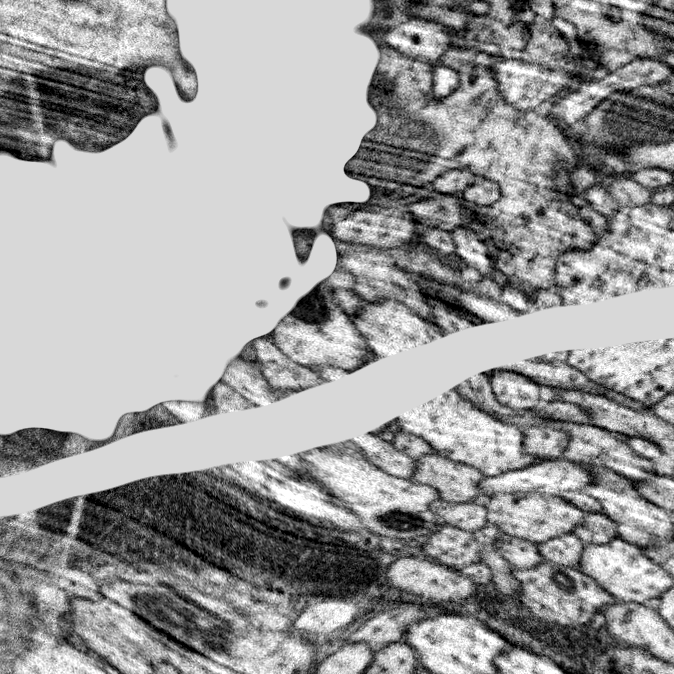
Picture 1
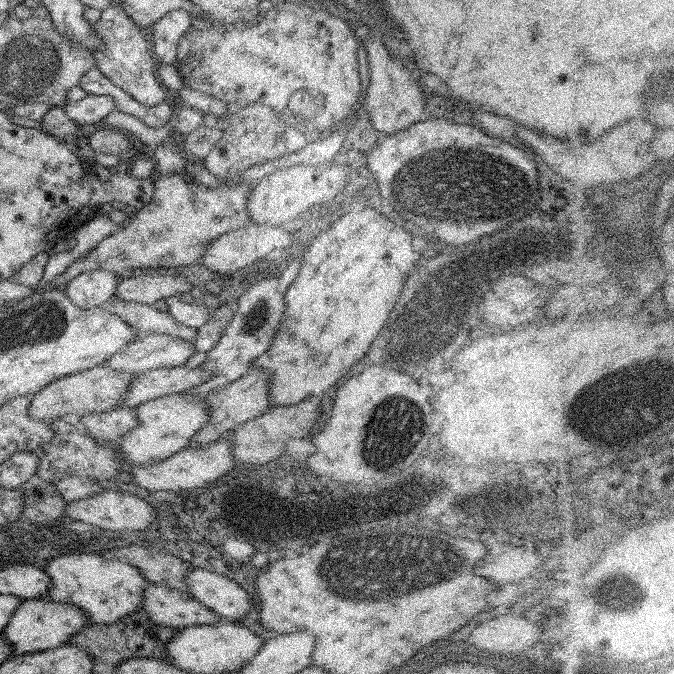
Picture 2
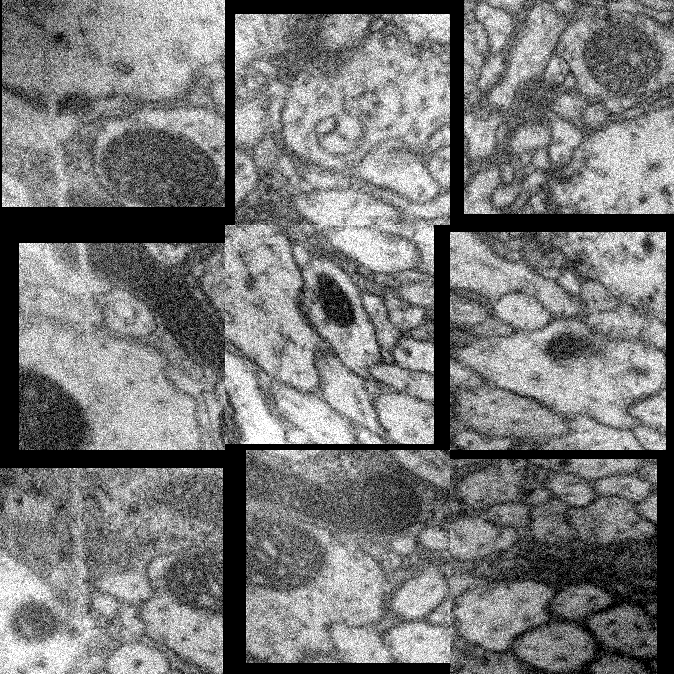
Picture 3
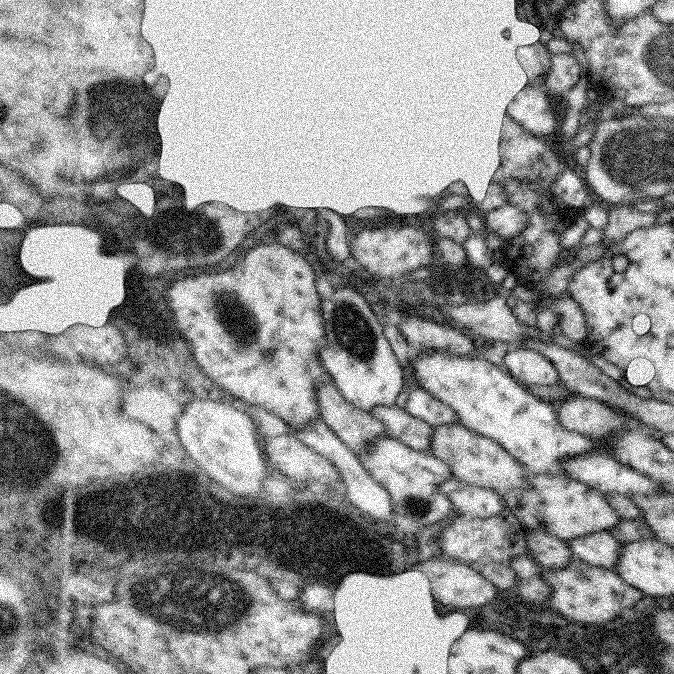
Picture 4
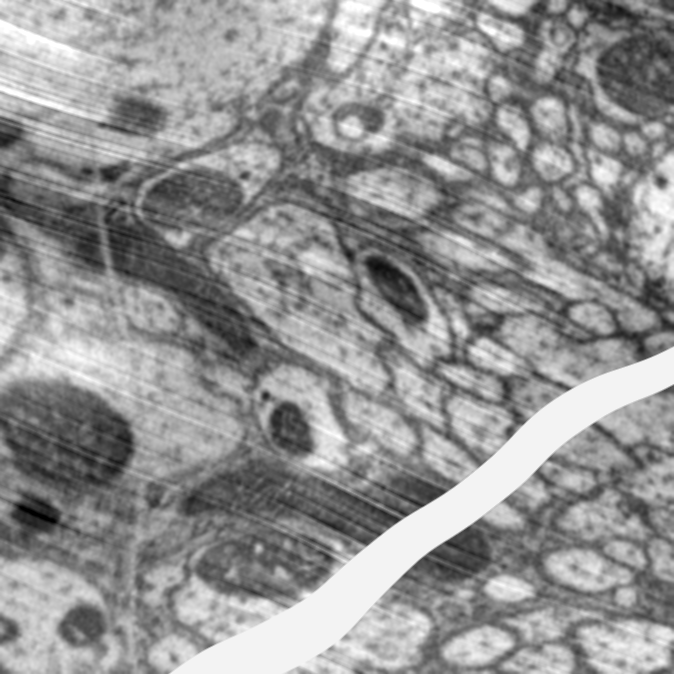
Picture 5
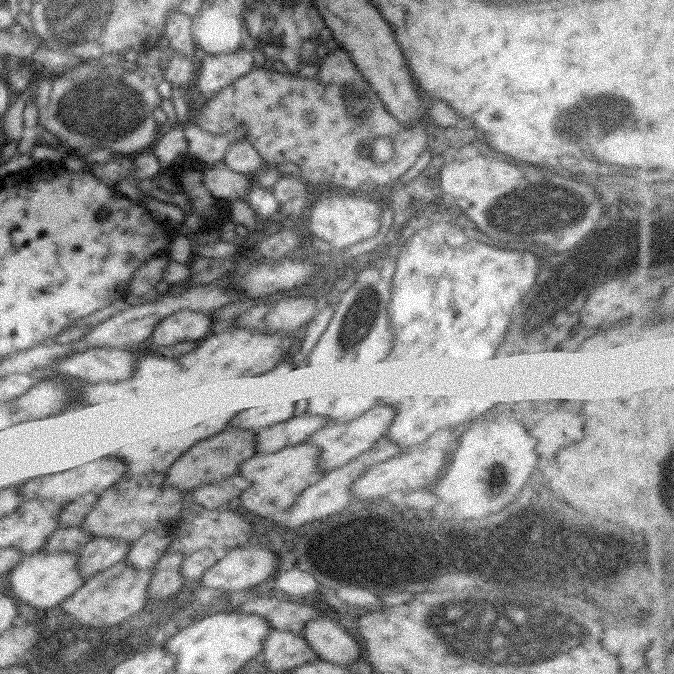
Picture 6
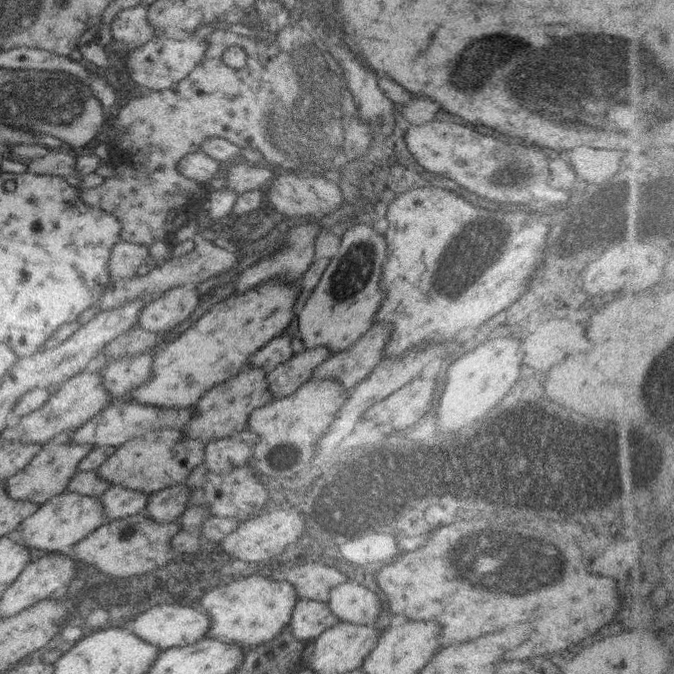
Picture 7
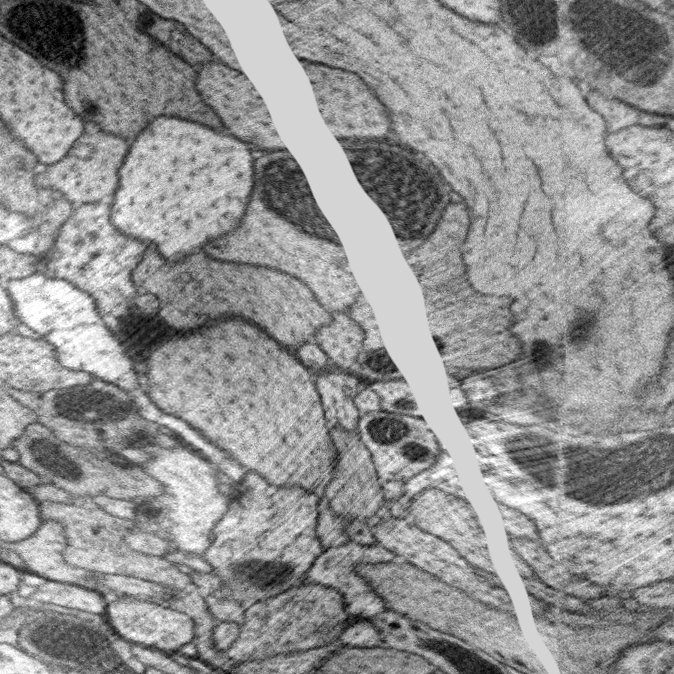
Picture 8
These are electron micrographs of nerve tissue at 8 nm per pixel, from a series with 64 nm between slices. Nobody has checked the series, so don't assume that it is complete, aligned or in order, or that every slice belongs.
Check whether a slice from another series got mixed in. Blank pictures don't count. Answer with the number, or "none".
8

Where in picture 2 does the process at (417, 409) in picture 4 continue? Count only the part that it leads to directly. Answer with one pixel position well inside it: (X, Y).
(148, 352)

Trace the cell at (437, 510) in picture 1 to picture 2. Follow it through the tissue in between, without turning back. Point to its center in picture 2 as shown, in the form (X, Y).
(106, 428)

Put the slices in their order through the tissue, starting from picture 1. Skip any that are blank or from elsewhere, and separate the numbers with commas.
1, 7, 4, 6, 5, 3, 2

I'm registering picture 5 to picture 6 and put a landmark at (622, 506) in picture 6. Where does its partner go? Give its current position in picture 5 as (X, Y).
(171, 455)

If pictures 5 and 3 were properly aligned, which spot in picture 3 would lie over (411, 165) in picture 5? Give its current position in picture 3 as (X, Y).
(387, 189)

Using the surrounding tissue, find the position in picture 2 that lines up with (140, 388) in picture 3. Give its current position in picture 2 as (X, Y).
(506, 379)

